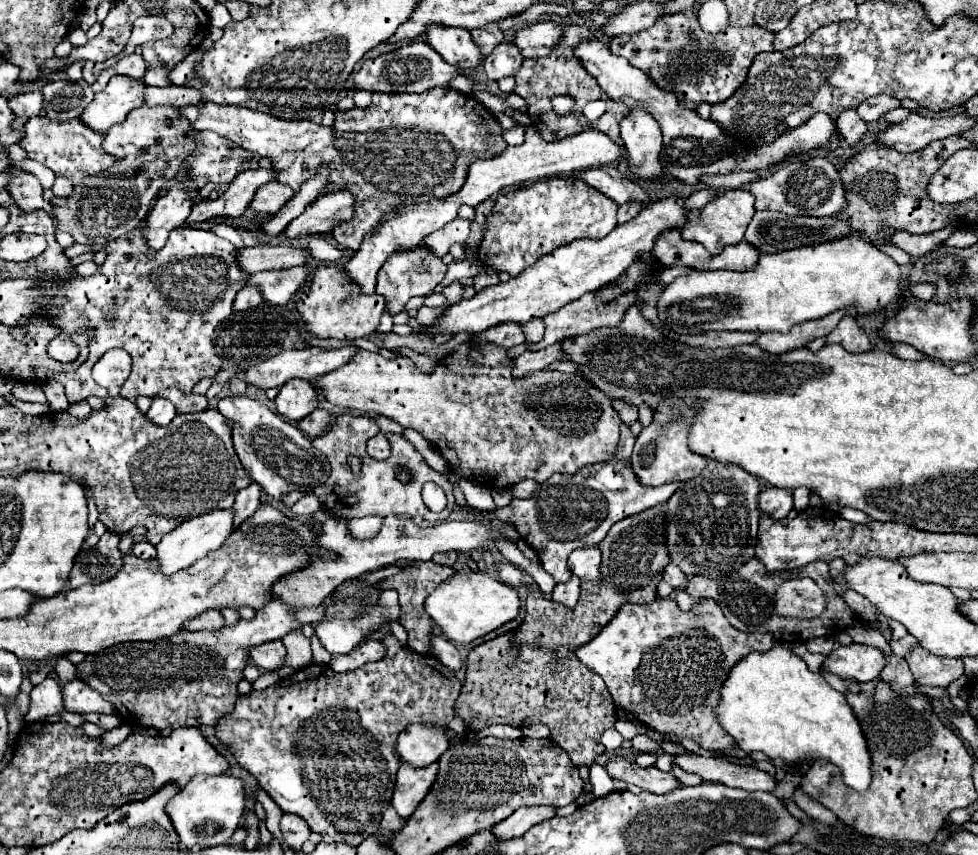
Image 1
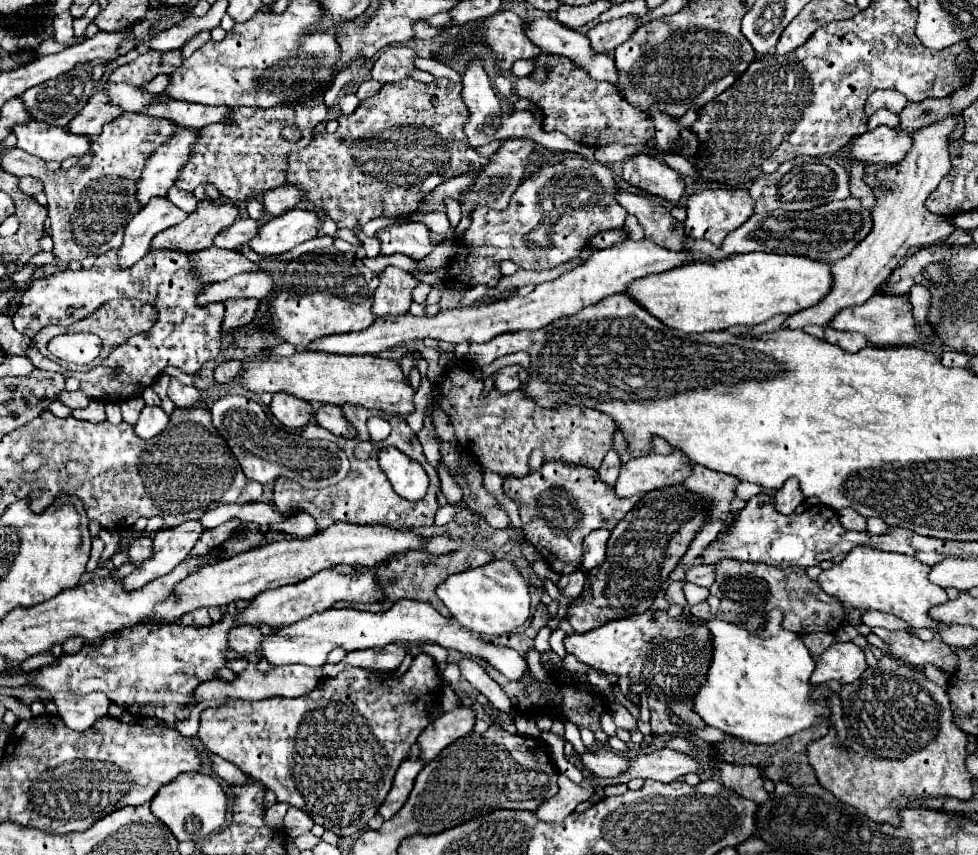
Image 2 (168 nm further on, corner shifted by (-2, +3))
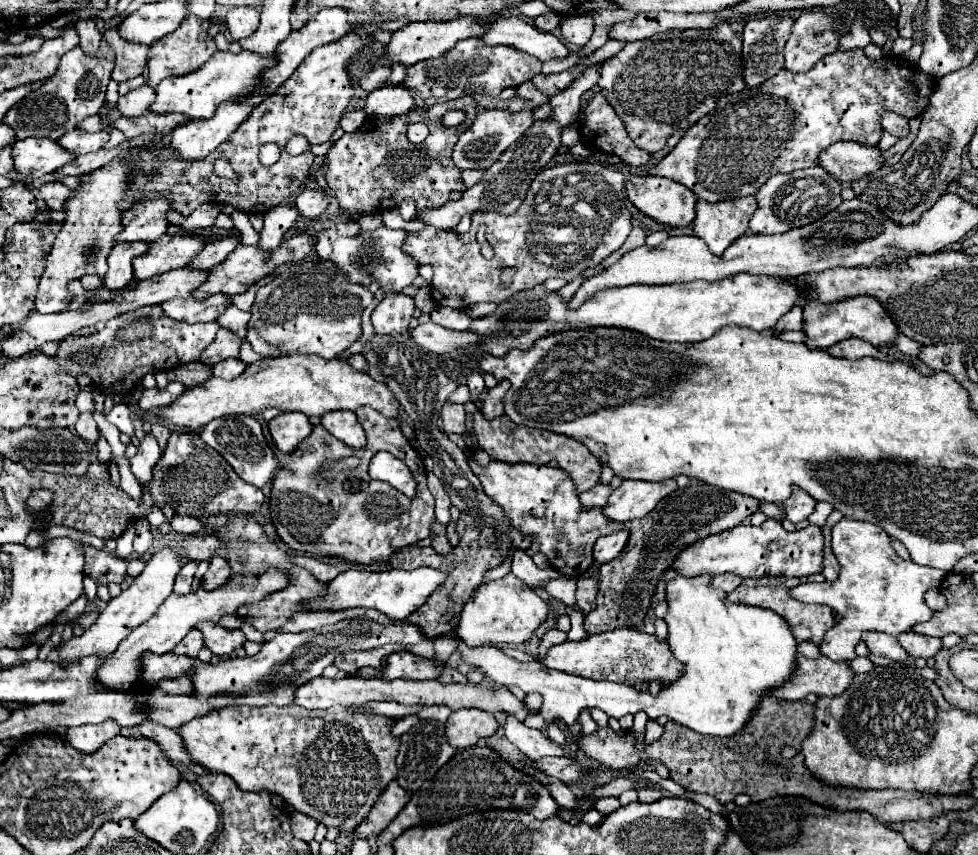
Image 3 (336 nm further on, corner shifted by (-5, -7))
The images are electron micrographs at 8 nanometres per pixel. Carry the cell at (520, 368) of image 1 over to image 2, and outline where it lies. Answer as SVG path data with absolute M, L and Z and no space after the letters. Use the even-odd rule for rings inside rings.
M505 366L501 370L497 370L493 374L493 382L495 382L495 388L499 388L501 394L507 394L511 390L517 390L521 386L521 380L517 378L521 366Z

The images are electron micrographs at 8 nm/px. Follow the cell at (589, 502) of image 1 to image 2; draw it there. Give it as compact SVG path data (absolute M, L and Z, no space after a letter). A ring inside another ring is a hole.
M545 462L539 470L531 470L523 478L507 476L503 492L519 506L519 516L529 544L539 550L545 562L557 574L571 574L581 568L583 540L591 530L613 530L617 522L639 502L639 498L617 498L613 488L605 486L595 470L573 466L567 462Z

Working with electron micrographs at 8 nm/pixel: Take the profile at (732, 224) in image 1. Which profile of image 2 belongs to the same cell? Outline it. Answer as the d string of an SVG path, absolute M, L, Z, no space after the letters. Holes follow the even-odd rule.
M703 190L687 200L687 220L685 220L685 234L693 238L705 238L715 246L721 246L725 236L739 228L747 218L753 214L753 198L747 190Z

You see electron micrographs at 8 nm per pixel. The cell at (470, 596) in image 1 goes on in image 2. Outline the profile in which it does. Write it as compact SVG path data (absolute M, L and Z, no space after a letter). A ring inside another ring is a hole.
M497 558L485 566L467 570L465 574L449 576L441 586L437 586L437 596L449 608L453 618L457 618L457 622L487 638L501 636L523 626L531 608L529 584L519 574L515 564L505 558Z

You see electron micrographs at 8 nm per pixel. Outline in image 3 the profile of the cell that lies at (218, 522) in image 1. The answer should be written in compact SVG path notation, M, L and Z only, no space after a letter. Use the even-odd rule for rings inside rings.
M162 548L160 552L156 552L148 562L146 568L142 570L142 574L132 582L130 588L122 590L120 596L112 598L100 612L98 620L84 630L84 634L80 638L70 638L66 644L62 644L60 648L60 662L74 662L82 656L90 656L90 654L98 654L98 656L110 656L118 644L140 624L144 624L156 610L158 606L166 600L166 596L170 596L172 588L174 588L174 580L182 568L184 560L182 556L174 550L174 548Z

